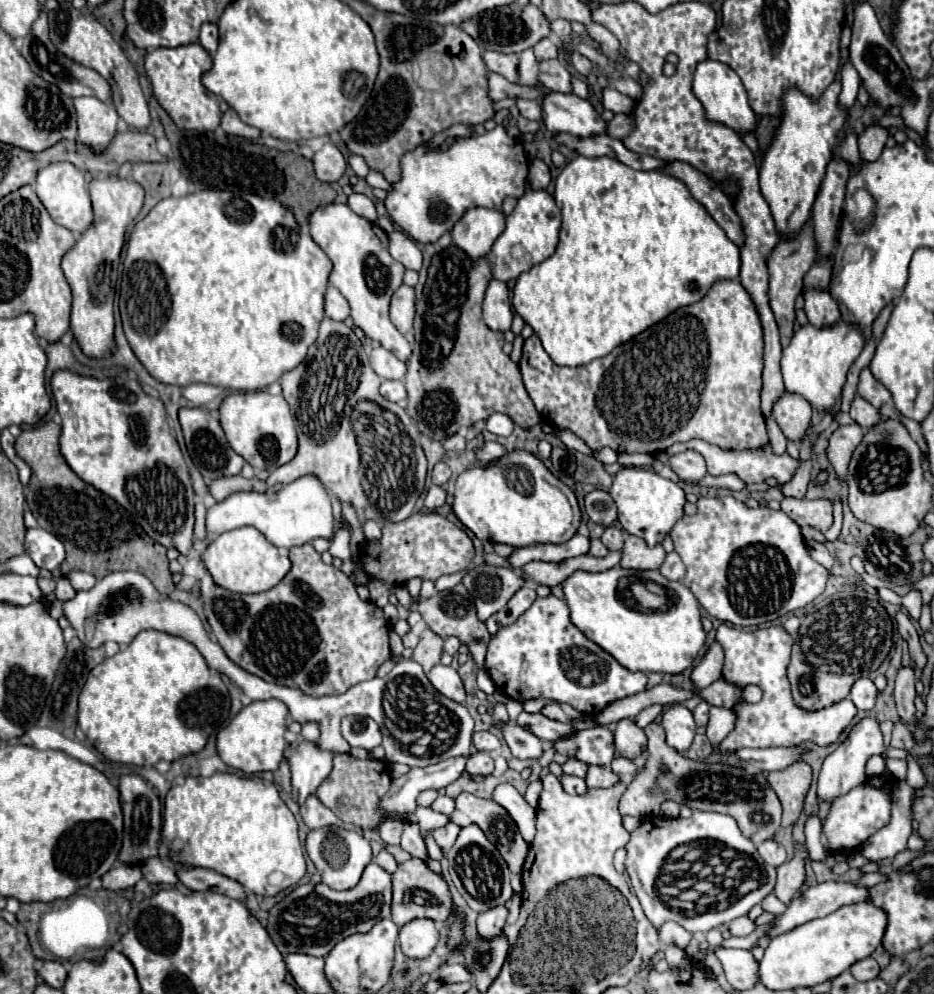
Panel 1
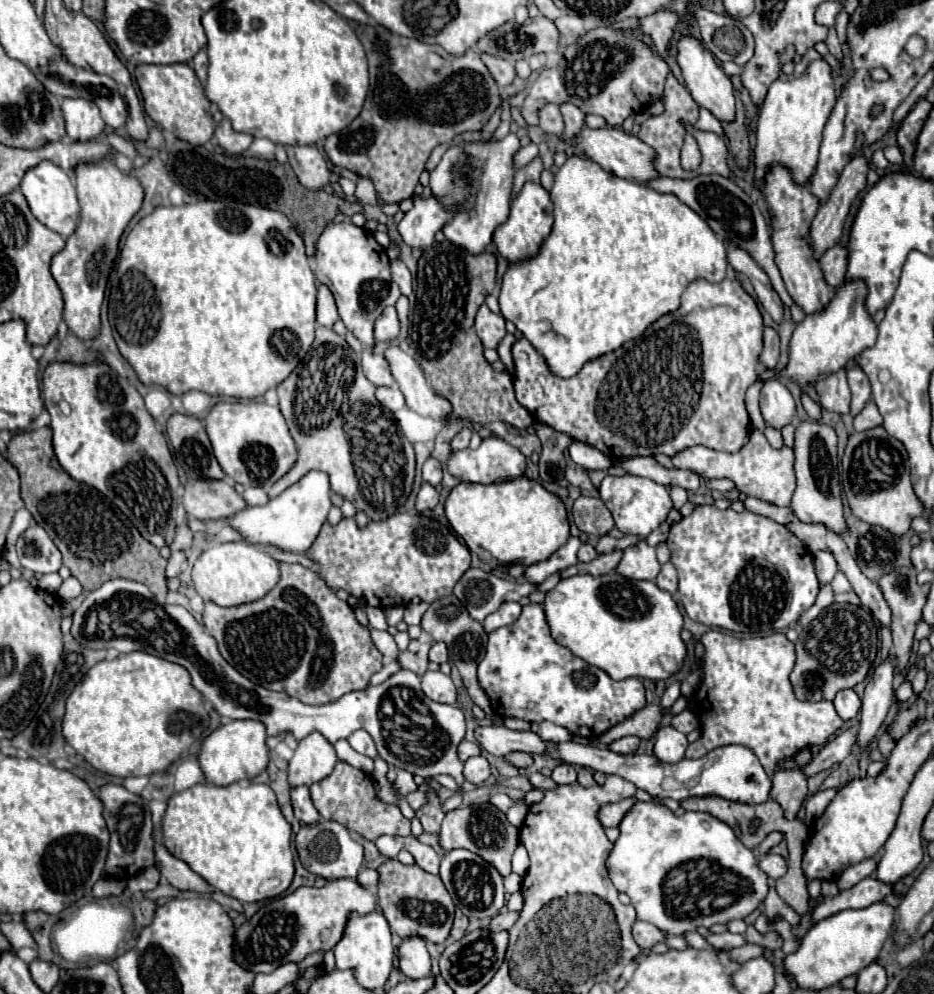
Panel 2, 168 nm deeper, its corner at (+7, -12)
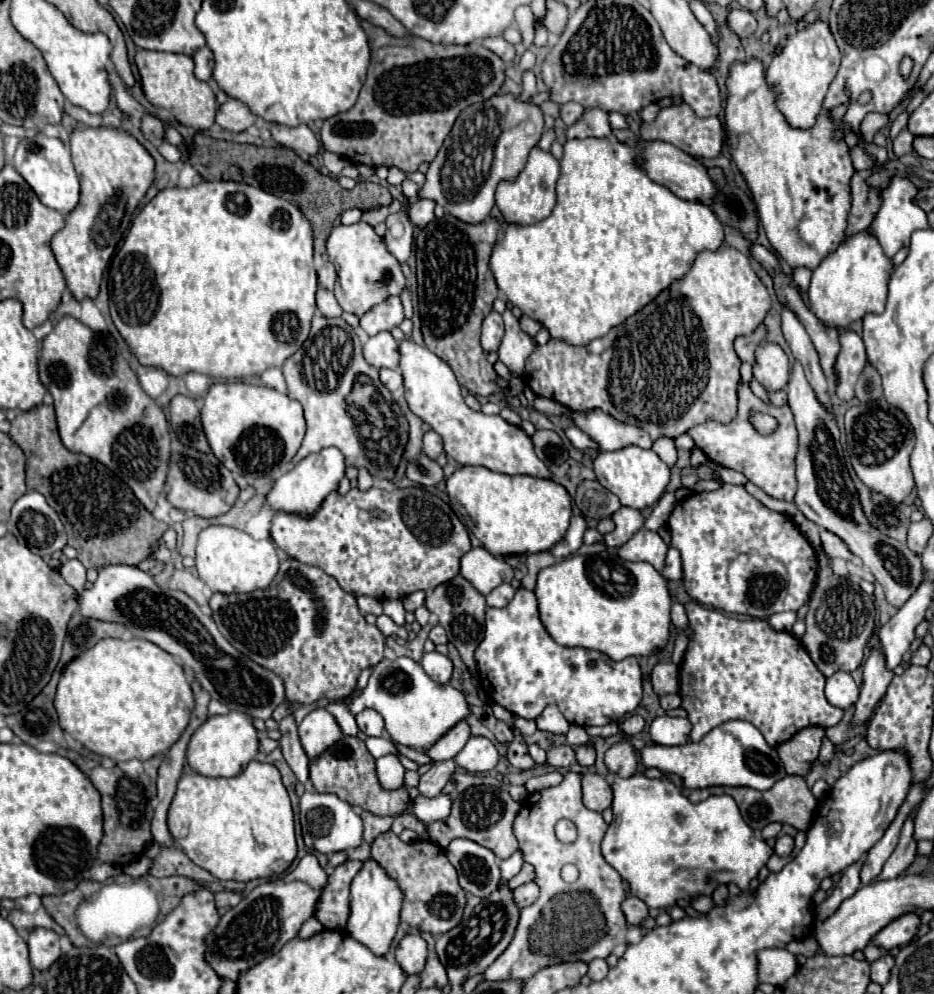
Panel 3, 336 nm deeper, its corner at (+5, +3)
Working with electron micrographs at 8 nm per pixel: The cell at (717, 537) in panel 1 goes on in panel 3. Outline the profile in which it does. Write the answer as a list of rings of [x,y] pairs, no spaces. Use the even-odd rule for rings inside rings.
[[[723,484],[715,492],[697,492],[683,498],[675,504],[667,524],[671,532],[671,546],[681,552],[685,592],[695,602],[703,606],[715,606],[723,612],[767,620],[777,612],[799,610],[811,596],[819,568],[813,546],[801,532],[797,532],[797,526],[789,516],[769,510],[743,486]],[[771,550],[783,550],[783,560],[775,558]]]

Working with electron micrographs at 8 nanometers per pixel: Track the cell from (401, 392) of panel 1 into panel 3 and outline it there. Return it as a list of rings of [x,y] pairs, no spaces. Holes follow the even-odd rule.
[[[383,368],[383,370],[379,370],[379,374],[381,374],[381,382],[383,382],[383,386],[387,386],[387,390],[395,392],[403,386],[403,376],[399,370],[385,370]]]

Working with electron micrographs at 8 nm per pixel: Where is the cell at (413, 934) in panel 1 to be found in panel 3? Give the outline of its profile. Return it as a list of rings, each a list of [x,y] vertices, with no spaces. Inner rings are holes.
[[[407,934],[399,942],[395,956],[407,974],[419,974],[427,962],[427,942],[419,934]]]

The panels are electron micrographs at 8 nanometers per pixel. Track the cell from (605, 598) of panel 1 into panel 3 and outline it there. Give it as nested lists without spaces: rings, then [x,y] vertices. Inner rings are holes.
[[[573,556],[573,558],[567,558],[567,560],[561,560],[549,568],[543,568],[537,576],[537,588],[535,588],[535,594],[537,594],[537,600],[539,600],[539,616],[541,616],[541,622],[545,624],[547,632],[551,634],[551,638],[561,644],[561,646],[583,646],[583,648],[593,648],[593,650],[599,650],[603,654],[607,654],[611,660],[619,662],[619,660],[625,660],[629,656],[651,656],[655,650],[661,650],[665,648],[665,644],[669,642],[669,634],[671,634],[671,594],[669,594],[669,588],[667,588],[667,580],[647,562],[609,562],[605,564],[603,558],[599,556]],[[621,568],[621,574],[625,574],[625,582],[615,582],[611,580],[611,570],[617,570],[619,572]]]

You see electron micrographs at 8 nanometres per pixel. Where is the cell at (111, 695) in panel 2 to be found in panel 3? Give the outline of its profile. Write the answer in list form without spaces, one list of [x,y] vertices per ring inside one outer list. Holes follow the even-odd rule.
[[[105,638],[91,650],[81,652],[75,660],[71,660],[71,664],[65,666],[57,686],[55,708],[61,728],[79,740],[87,750],[109,756],[115,762],[125,762],[131,758],[149,760],[155,754],[169,750],[187,728],[189,716],[195,708],[195,698],[183,666],[177,664],[169,652],[141,638],[127,642]]]

